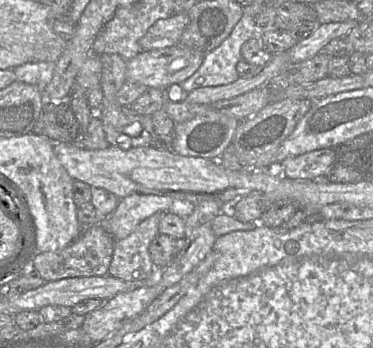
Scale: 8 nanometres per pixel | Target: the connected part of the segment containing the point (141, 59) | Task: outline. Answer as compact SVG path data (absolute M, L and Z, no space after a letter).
M179 43L167 48L142 51L127 60L126 81L166 91L191 77L199 69L205 55Z

